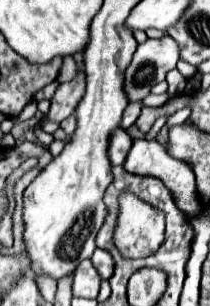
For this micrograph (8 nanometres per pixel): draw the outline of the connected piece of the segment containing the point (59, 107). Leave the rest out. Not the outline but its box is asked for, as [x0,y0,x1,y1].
[47,52,85,122]

